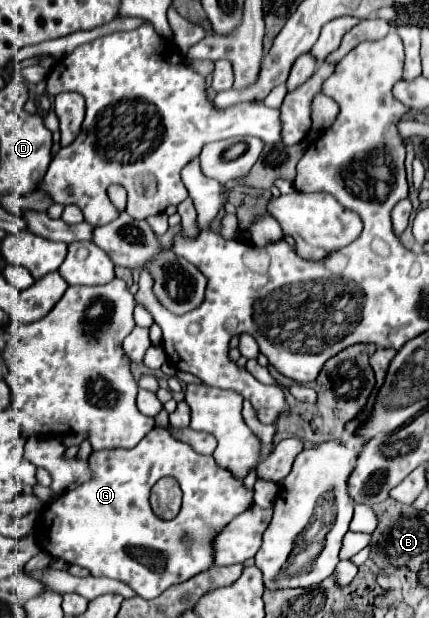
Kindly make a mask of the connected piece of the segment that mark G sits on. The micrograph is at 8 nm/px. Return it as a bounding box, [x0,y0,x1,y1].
[35,428,253,600]

